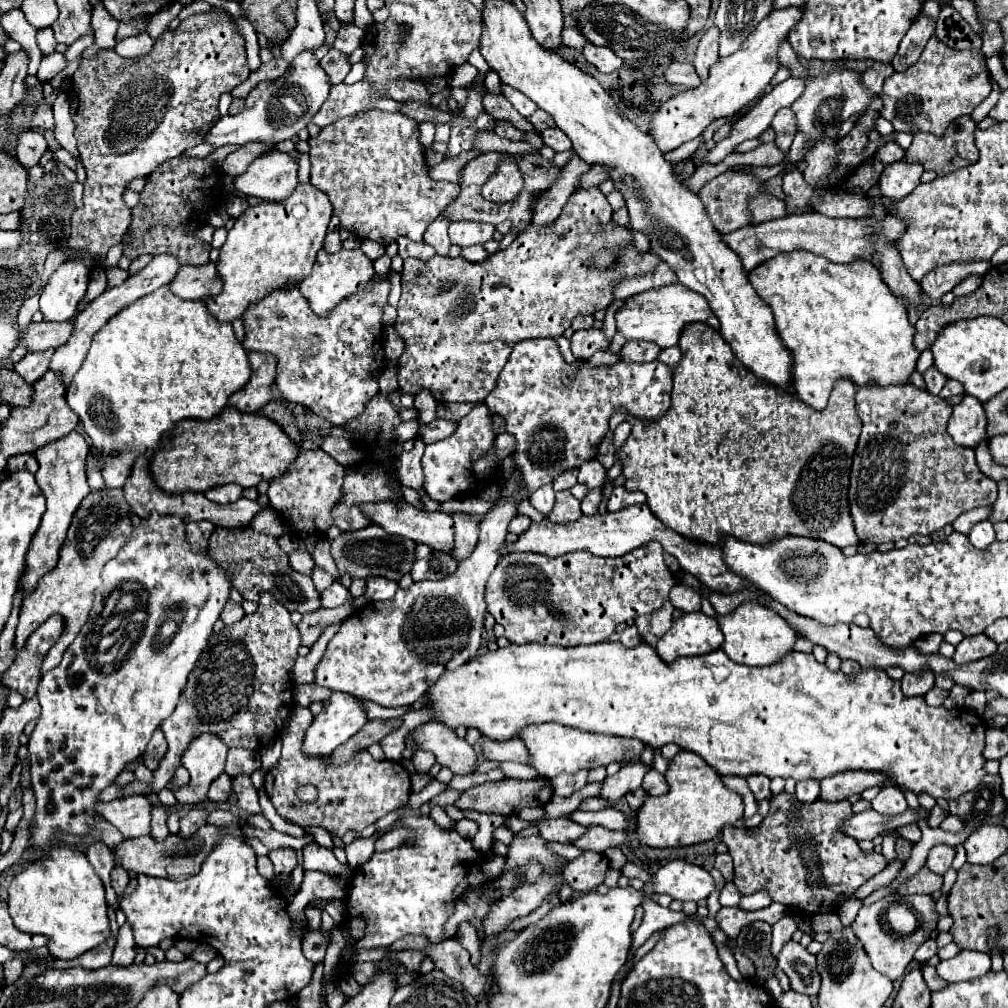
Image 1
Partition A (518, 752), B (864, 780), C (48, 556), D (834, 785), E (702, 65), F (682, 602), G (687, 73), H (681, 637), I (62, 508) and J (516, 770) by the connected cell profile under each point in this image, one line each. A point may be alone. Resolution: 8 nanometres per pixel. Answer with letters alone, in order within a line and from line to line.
A
B D
C I
E
F
G
H
J

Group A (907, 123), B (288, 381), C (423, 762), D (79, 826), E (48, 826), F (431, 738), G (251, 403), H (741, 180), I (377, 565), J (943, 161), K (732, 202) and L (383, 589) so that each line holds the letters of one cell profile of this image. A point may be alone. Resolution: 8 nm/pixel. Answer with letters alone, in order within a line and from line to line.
A
B
C
D E
F
G
H K
I
J
L

